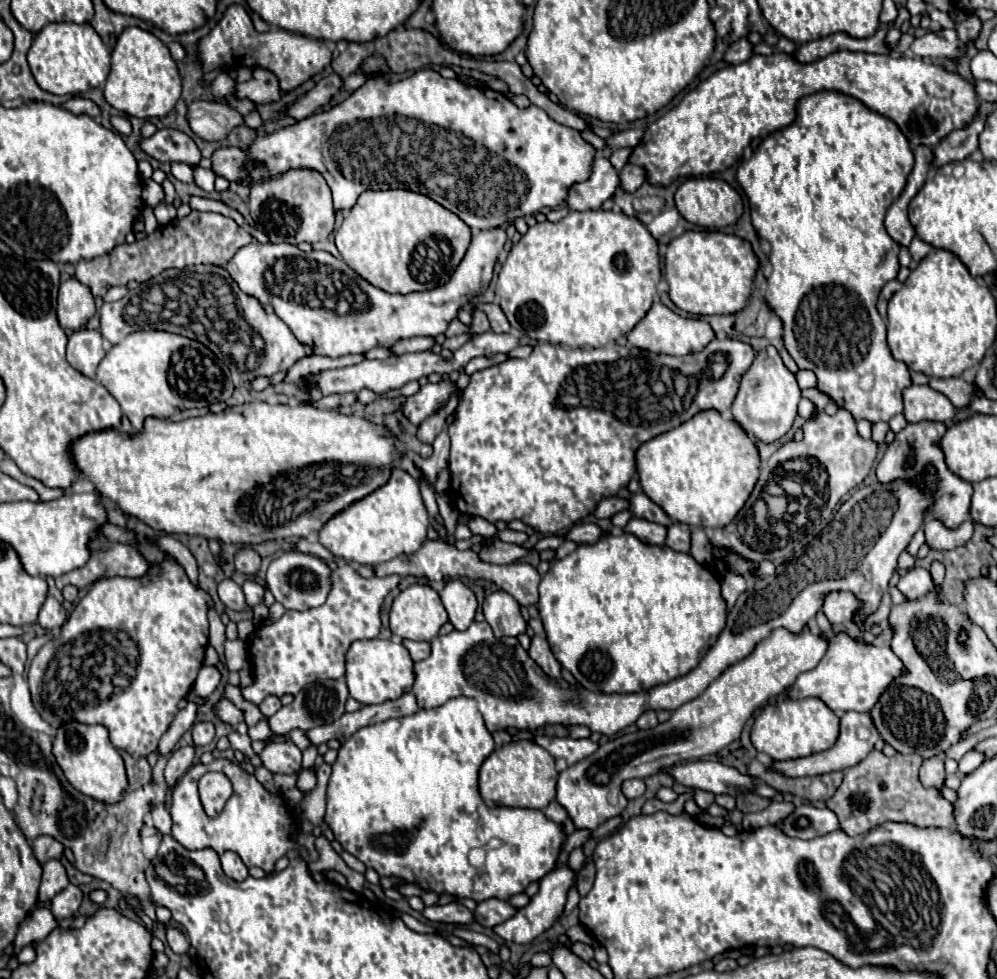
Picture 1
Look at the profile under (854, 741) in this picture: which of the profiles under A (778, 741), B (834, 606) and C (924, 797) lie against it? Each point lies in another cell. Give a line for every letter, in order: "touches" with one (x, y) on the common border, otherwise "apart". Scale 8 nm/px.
A: touches (815, 752)
B: apart
C: touches (859, 761)

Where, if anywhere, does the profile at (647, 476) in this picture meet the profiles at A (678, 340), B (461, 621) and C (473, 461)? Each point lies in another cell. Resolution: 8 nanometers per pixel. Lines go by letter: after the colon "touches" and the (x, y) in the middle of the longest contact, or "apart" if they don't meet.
A: apart
B: apart
C: touches (674, 428)

